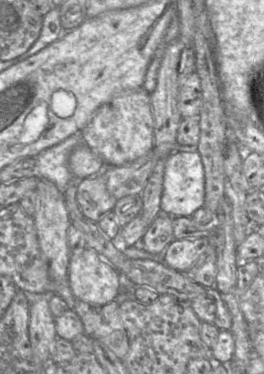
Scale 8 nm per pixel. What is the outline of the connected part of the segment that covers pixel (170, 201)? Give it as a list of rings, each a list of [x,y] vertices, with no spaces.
[[[180,147],[165,162],[161,213],[190,217],[204,206],[205,177],[196,147]]]

